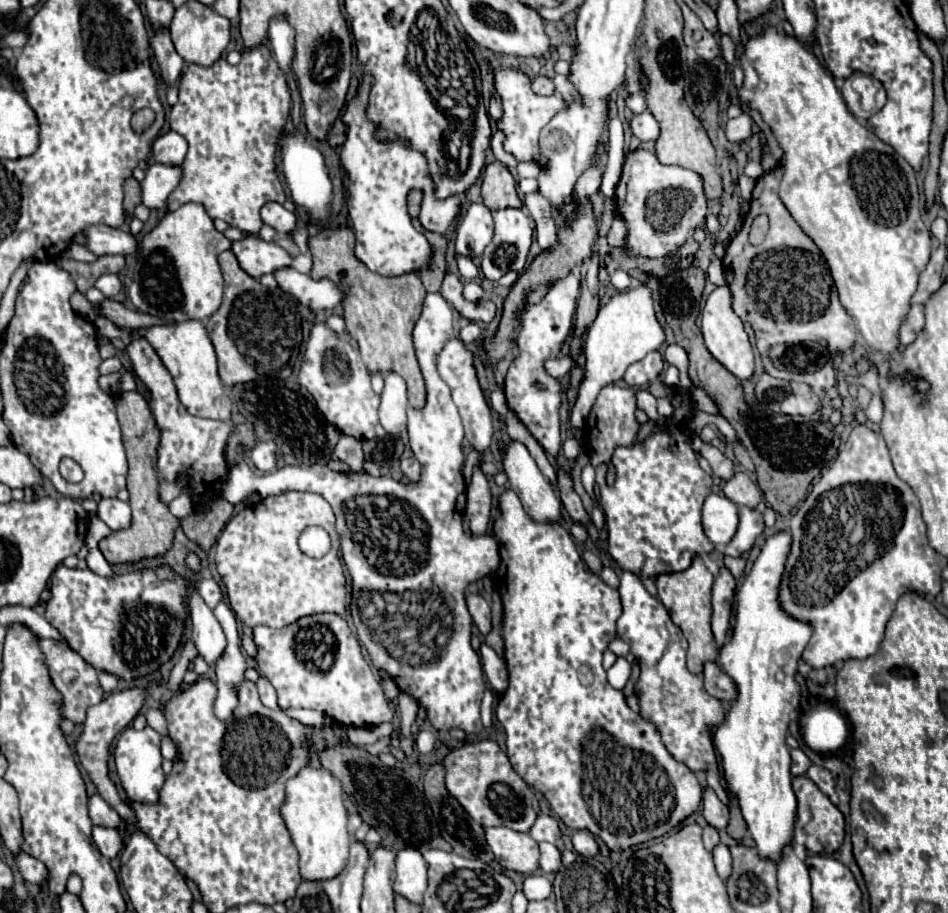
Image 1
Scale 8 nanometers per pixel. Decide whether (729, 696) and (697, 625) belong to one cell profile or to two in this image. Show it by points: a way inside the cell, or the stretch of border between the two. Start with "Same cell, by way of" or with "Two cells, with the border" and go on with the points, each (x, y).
Two cells, with the border (702, 674), (704, 671), (705, 663), (718, 662)

